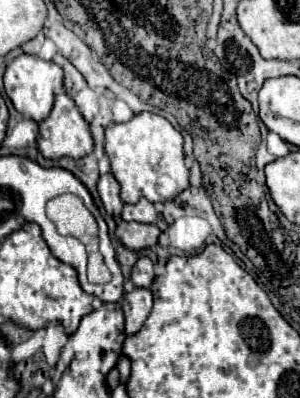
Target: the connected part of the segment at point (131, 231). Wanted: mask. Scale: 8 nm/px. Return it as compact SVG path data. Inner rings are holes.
M119 221L115 229L115 237L131 251L141 251L149 249L157 243L159 239L159 229L157 225L139 225L139 223L127 223Z

